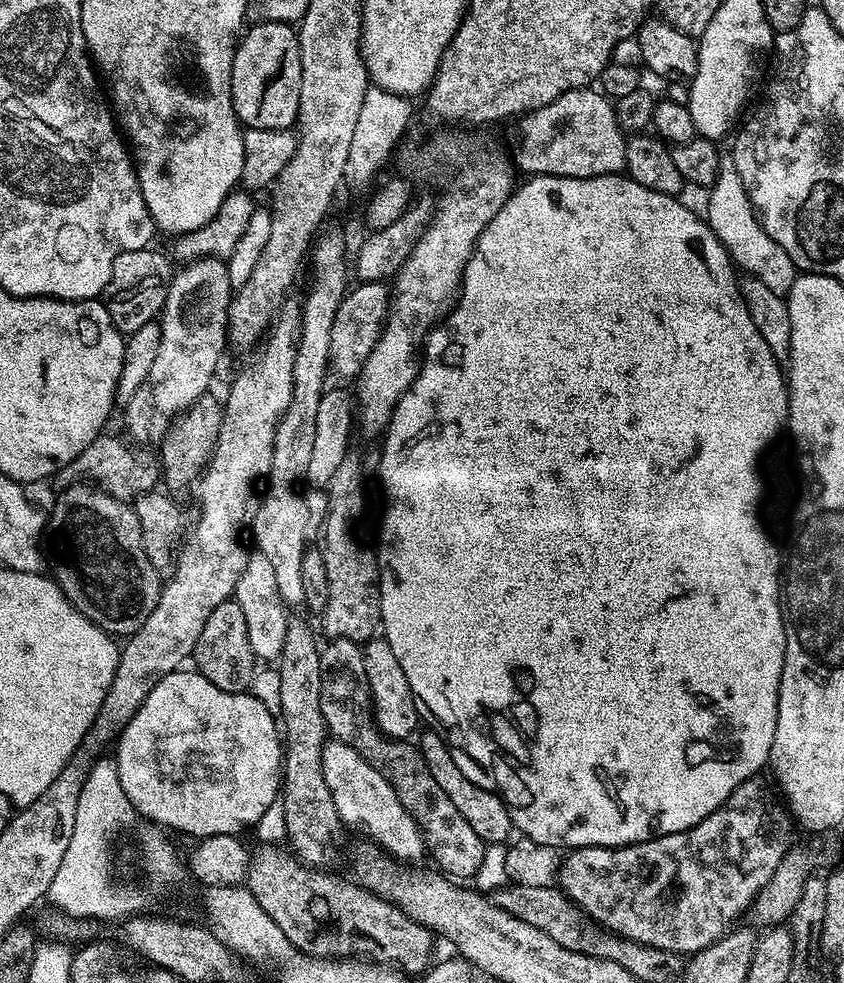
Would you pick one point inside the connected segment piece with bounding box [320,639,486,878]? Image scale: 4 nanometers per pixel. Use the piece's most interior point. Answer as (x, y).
(346, 702)

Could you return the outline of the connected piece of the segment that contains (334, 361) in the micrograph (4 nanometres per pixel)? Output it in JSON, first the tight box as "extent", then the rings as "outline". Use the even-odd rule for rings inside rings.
{"extent":[328,280,390,378],"outline":[[[378,280],[360,282],[344,293],[344,301],[338,306],[338,314],[334,314],[334,326],[330,326],[328,362],[333,373],[349,378],[359,376],[366,358],[370,358],[370,350],[374,350],[380,332],[384,329],[389,311],[390,288],[387,283]]]}

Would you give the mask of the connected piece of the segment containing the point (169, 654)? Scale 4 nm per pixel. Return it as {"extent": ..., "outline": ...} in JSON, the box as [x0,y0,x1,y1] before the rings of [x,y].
{"extent":[94,302,300,741],"outline":[[[288,302],[280,309],[274,323],[269,327],[266,339],[263,341],[264,349],[233,378],[228,400],[226,396],[223,401],[224,417],[218,430],[218,442],[208,463],[194,481],[196,521],[192,524],[192,533],[189,536],[187,533],[186,543],[177,555],[172,575],[163,581],[158,602],[154,610],[150,610],[150,618],[146,618],[146,622],[142,622],[139,630],[127,637],[125,644],[128,645],[120,648],[120,661],[114,672],[112,684],[99,712],[96,713],[94,736],[98,739],[111,741],[113,737],[123,732],[130,718],[134,718],[138,706],[142,706],[142,702],[152,692],[153,681],[167,672],[177,671],[183,665],[180,663],[195,653],[198,634],[202,634],[206,618],[214,614],[214,606],[222,606],[222,602],[233,599],[238,578],[242,578],[242,570],[246,570],[246,562],[250,555],[249,545],[248,548],[244,545],[244,536],[246,540],[252,519],[258,514],[262,489],[270,474],[276,427],[286,406],[290,406],[290,398],[294,394],[294,358],[299,341],[300,308]]]}

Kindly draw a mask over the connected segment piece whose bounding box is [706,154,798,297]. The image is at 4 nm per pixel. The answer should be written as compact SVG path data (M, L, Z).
M721 155L720 174L716 178L716 183L711 185L709 192L712 193L708 196L708 216L706 215L708 229L722 242L722 246L732 257L735 267L740 270L745 268L744 272L749 277L768 286L774 294L787 297L798 275L796 263L761 226L760 218L752 207L746 186L738 174L736 163L732 161L731 155Z

